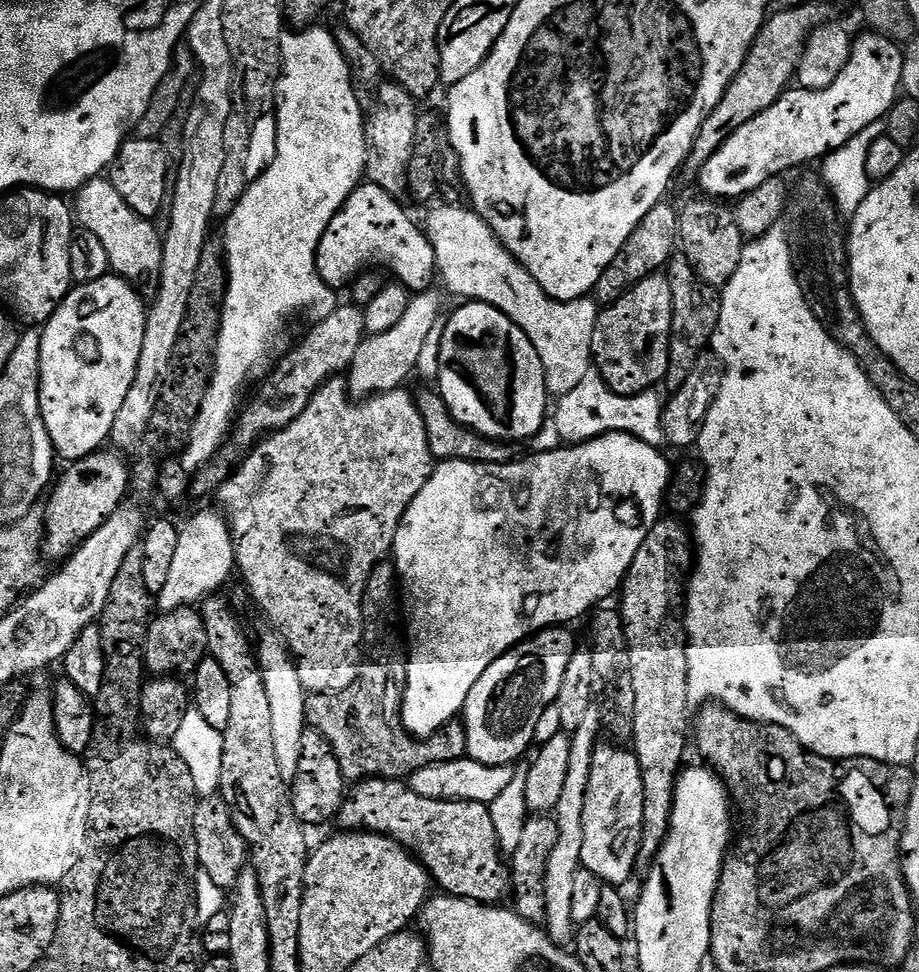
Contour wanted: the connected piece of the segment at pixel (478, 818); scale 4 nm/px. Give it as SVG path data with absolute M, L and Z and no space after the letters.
M373 778L362 780L351 789L350 795L340 808L338 817L339 827L344 830L363 830L379 832L382 836L389 836L397 840L403 848L408 849L417 860L423 864L432 877L435 887L441 893L467 900L477 900L480 904L499 905L500 900L510 892L510 868L504 864L498 834L494 830L494 818L490 818L487 804L470 802L469 800L435 800L424 798L418 794L404 780L382 780Z

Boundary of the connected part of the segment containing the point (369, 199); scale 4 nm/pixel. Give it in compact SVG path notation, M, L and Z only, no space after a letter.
M367 182L361 183L359 188L346 198L344 205L334 214L330 226L322 234L316 251L316 269L326 282L328 287L339 290L340 287L351 285L352 281L365 270L385 270L389 268L395 279L408 289L409 293L426 292L433 287L434 279L437 277L436 259L434 258L434 246L428 240L428 233L423 227L420 228L408 217L406 209L400 205L401 201L392 196L382 186L374 186Z

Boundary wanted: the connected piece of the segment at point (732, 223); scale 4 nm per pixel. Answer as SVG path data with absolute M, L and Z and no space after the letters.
M716 198L699 199L692 200L685 208L679 209L678 244L683 256L692 263L696 273L707 284L720 290L730 282L730 278L734 278L734 270L738 270L738 266L742 262L746 237L740 231L735 211L727 203Z

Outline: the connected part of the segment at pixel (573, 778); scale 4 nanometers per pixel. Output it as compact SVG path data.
M594 706L582 726L570 733L570 767L566 774L566 783L562 790L562 798L558 798L558 806L554 810L554 819L558 826L558 843L554 846L554 854L550 856L550 866L546 872L546 918L544 924L548 937L561 946L573 943L574 933L578 927L572 919L572 891L574 890L574 874L582 866L582 814L586 810L586 792L590 786L590 768L594 766L594 754L598 741L602 736L601 709Z

